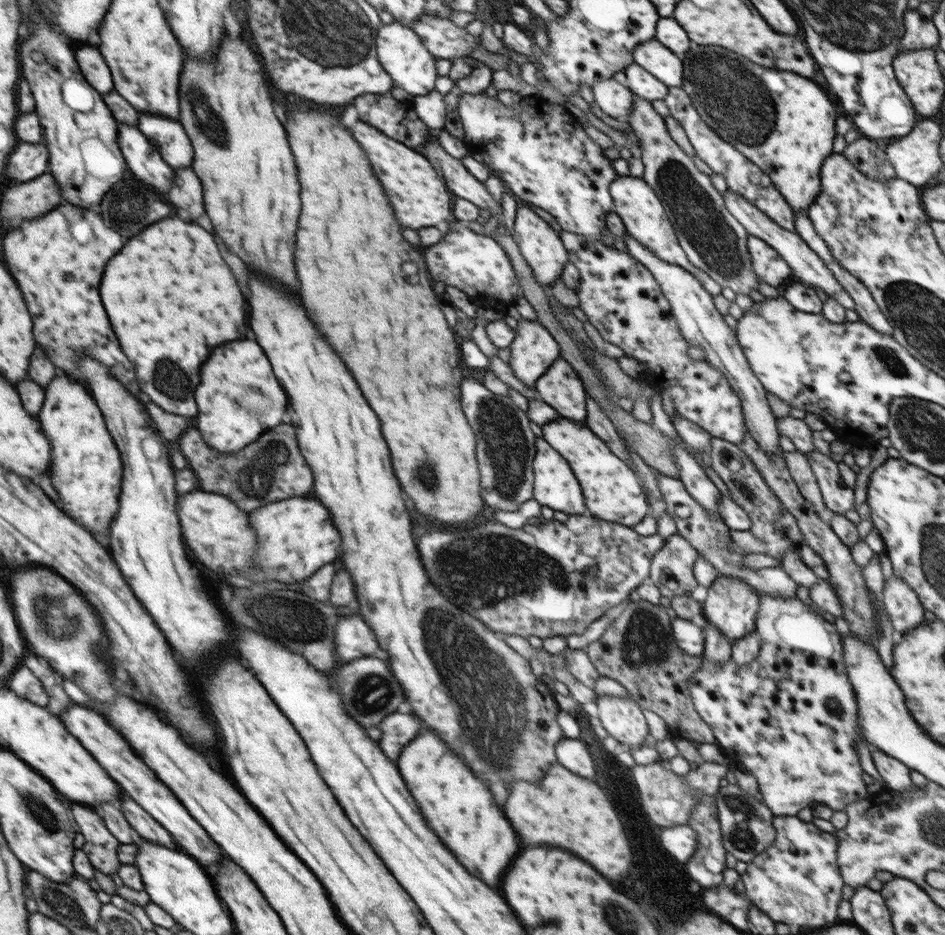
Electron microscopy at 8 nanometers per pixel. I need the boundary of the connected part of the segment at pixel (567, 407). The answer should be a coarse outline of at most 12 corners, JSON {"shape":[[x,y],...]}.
{"shape":[[561,357],[536,381],[546,404],[584,422],[587,392]]}

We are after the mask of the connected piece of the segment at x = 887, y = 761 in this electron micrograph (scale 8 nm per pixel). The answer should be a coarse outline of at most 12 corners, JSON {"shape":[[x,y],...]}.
{"shape":[[876,748],[871,757],[886,784],[912,788],[911,769]]}

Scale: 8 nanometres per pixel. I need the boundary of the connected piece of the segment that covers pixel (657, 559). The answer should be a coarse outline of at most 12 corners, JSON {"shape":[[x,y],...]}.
{"shape":[[672,534],[652,557],[649,581],[669,599],[697,586],[698,551]]}

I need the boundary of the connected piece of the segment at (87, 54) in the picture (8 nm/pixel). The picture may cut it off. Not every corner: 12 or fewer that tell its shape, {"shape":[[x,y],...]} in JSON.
{"shape":[[79,45],[80,73],[101,95],[112,91],[112,74],[102,53]]}

